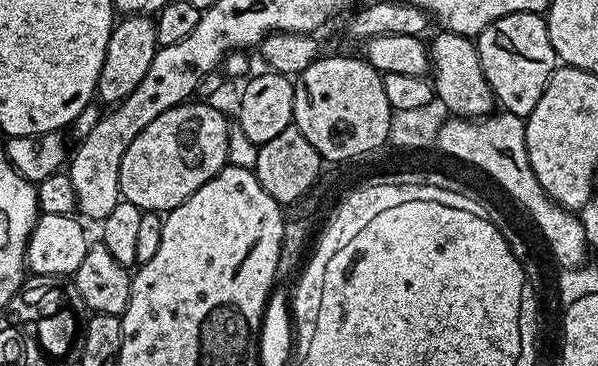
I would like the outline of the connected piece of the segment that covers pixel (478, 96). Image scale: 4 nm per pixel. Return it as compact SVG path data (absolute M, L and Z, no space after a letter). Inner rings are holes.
M450 31L436 32L433 41L430 40L430 60L431 71L433 76L434 94L436 100L449 111L448 114L456 118L484 118L490 114L495 107L493 98L493 90L490 88L490 83L483 73L482 63L479 61L476 42L470 37L461 34L451 33Z

